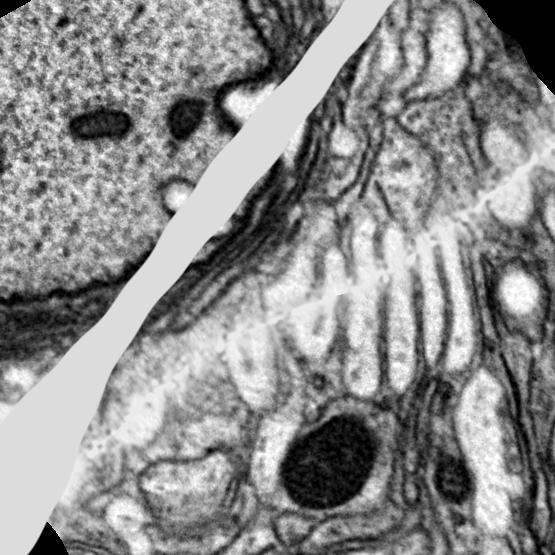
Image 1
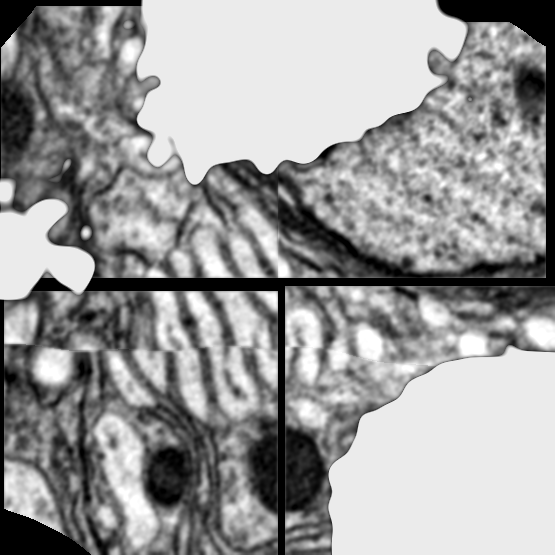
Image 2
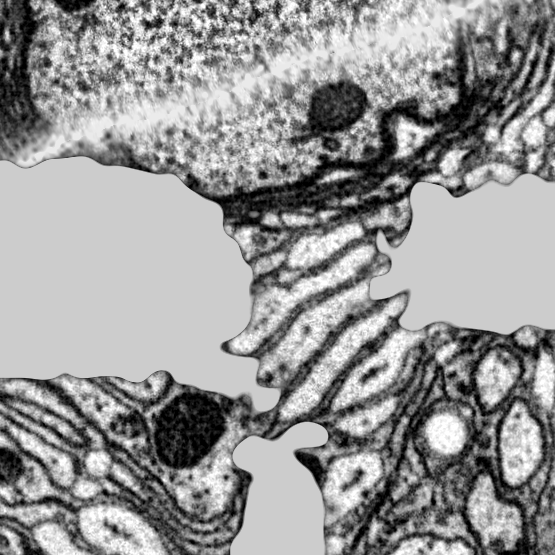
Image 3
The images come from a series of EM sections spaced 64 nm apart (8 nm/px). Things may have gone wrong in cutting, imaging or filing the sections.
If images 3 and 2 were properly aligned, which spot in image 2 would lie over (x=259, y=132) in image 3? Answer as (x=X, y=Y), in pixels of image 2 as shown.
(x=369, y=188)

